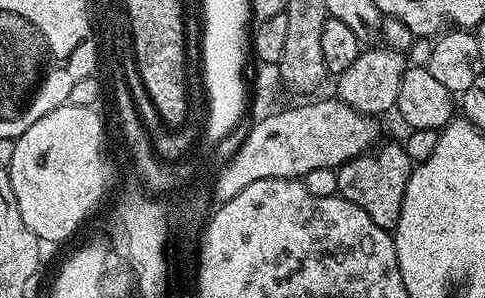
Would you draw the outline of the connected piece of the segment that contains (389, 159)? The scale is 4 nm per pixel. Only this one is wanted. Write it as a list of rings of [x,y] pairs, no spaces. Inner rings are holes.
[[[404,143],[383,144],[342,164],[337,169],[337,190],[344,200],[359,206],[359,210],[363,210],[363,214],[367,214],[375,226],[392,230],[399,222],[407,182],[415,164],[405,152]]]

